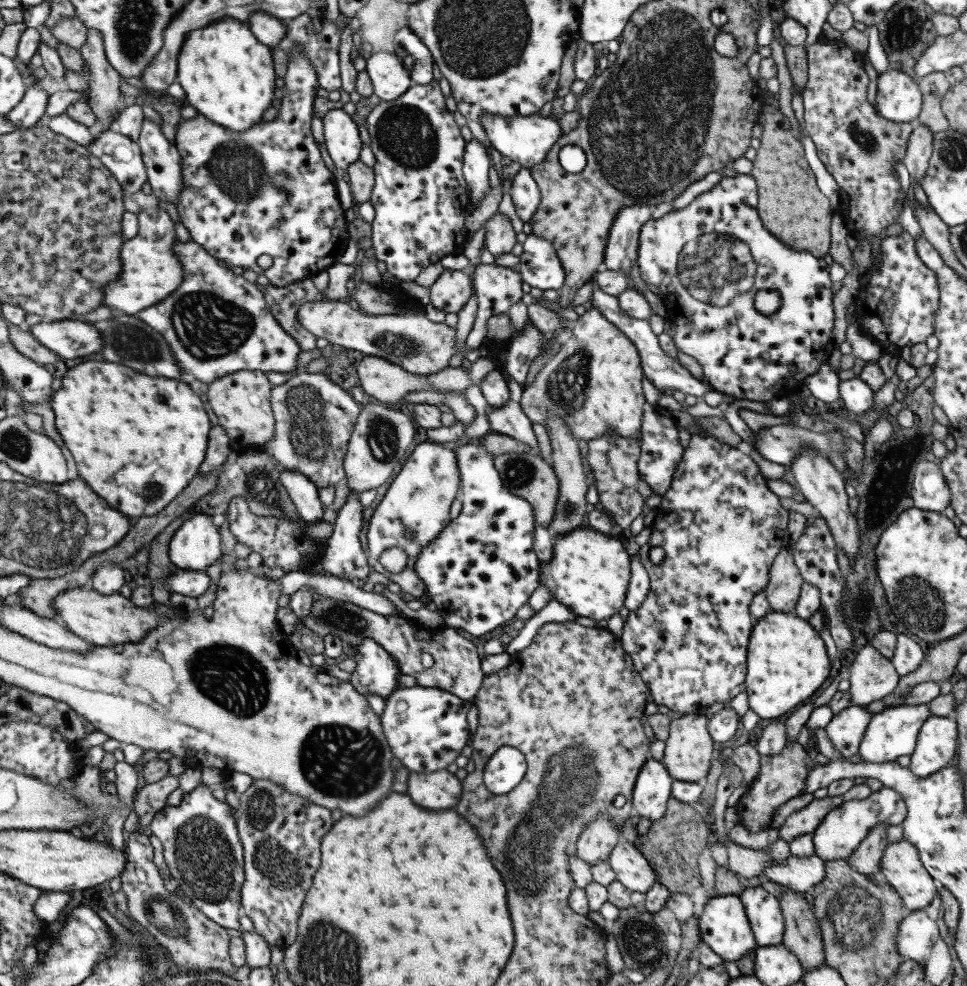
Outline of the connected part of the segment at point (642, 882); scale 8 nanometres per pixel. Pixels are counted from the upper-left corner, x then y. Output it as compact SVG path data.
M620 839L611 849L607 861L615 873L614 879L629 890L644 894L654 883L652 866L632 842Z

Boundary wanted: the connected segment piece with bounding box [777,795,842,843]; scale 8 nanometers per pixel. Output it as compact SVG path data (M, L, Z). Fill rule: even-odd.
M841 795L813 799L797 812L793 811L777 827L778 838L788 843L799 835L812 834L827 812L841 804L841 801Z

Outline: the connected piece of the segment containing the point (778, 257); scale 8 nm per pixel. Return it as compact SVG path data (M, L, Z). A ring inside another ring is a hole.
M733 173L733 178L721 177L709 191L697 195L685 208L670 211L657 220L647 220L639 228L636 264L643 282L647 286L657 286L667 310L666 319L675 324L674 345L679 352L697 361L704 380L714 390L735 399L765 402L774 396L795 395L806 376L827 362L835 349L830 339L834 312L828 273L830 265L810 252L783 246L773 238L761 226L755 204L757 192L751 176ZM759 288L777 290L781 294L780 307L769 316L763 316L753 308L753 294Z

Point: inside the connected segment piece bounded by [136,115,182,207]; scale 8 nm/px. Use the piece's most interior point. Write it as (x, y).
(161, 161)

